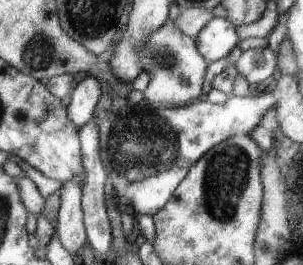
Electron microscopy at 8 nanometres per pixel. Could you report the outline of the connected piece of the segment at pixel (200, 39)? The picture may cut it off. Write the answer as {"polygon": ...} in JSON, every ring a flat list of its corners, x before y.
{"polygon":[[214,17,196,37,199,51,209,62,228,56,238,44,237,31,238,27,230,19]]}

